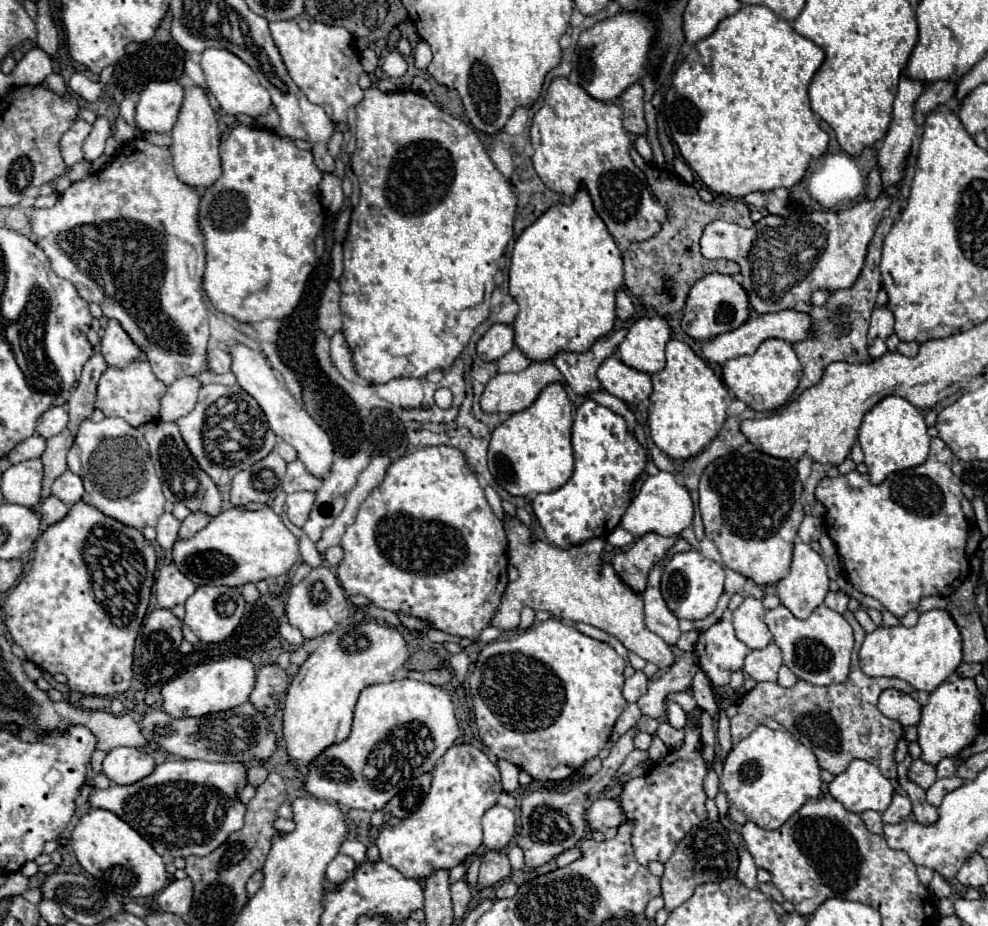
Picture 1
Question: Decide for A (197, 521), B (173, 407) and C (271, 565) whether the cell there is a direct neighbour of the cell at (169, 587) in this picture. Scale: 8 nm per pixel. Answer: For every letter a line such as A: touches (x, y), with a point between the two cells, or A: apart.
A: apart
B: apart
C: touches (183, 573)

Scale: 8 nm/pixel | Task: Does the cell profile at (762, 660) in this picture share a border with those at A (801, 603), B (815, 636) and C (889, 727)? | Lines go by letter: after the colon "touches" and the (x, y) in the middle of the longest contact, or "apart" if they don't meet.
A: apart
B: touches (781, 650)
C: touches (767, 680)

